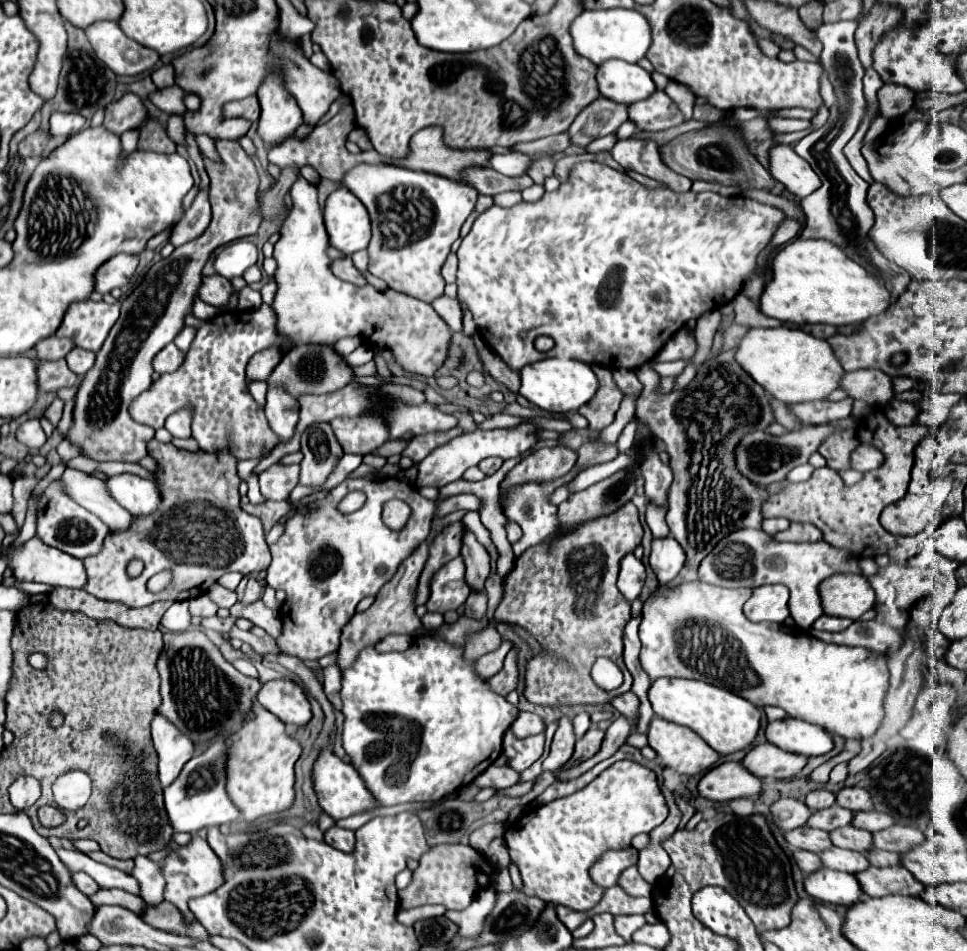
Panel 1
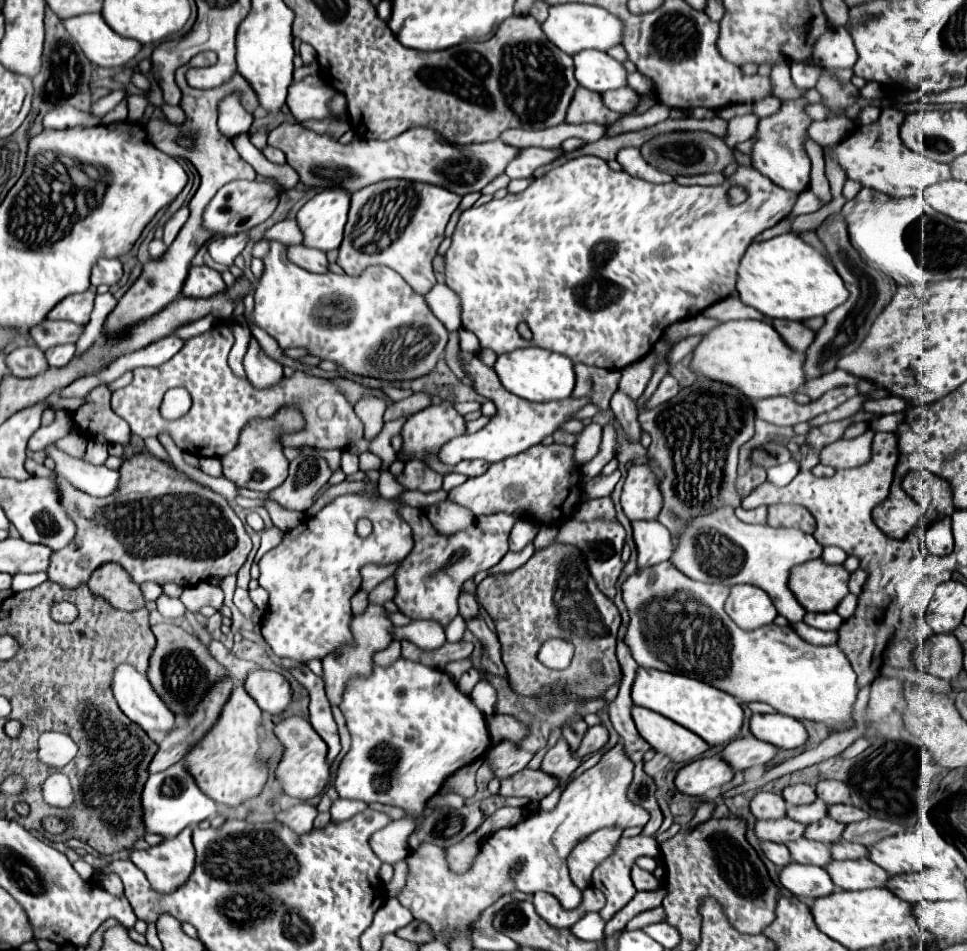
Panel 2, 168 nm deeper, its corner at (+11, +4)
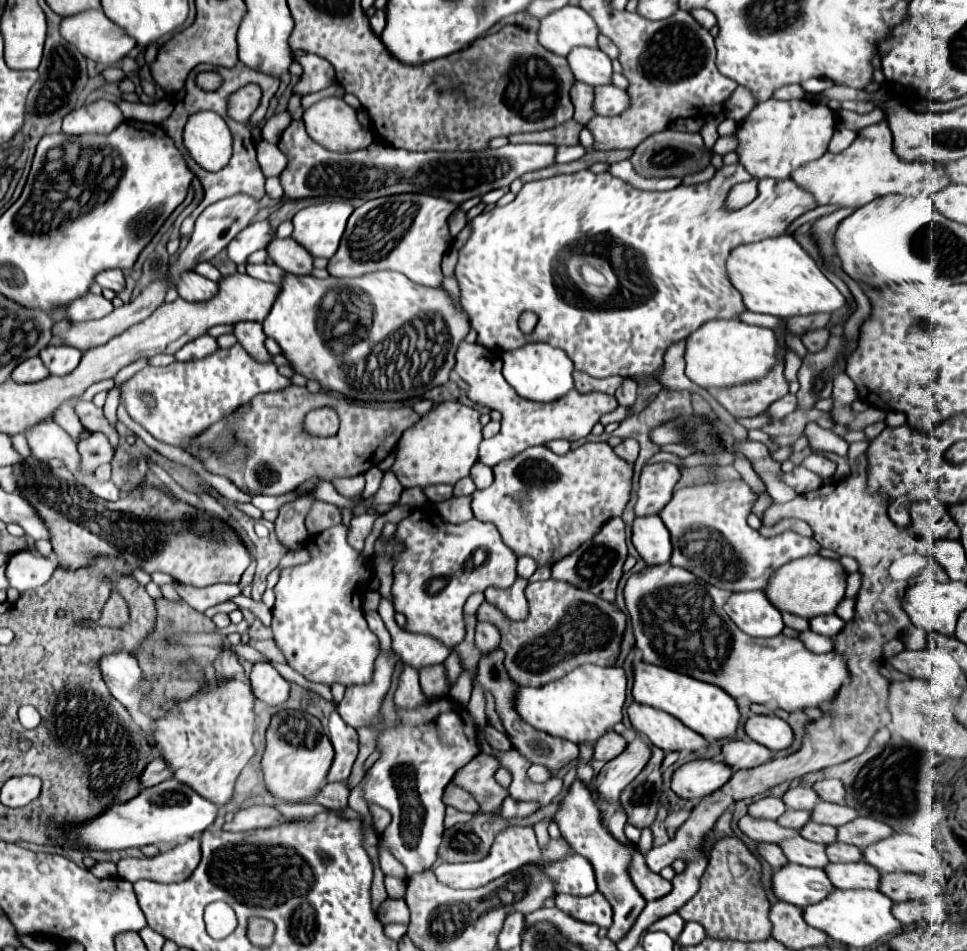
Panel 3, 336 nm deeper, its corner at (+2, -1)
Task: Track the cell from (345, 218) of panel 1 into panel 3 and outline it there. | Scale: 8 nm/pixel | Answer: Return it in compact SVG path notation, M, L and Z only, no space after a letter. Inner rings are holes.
M347 200L313 204L293 216L291 238L297 240L313 258L331 258L343 236L353 206Z

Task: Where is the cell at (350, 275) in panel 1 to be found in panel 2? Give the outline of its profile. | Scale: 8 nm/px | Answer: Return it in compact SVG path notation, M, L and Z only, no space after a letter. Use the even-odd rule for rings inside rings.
M296 245L296 247L288 247L288 257L296 265L312 273L328 273L328 257L324 251L310 249L306 245Z

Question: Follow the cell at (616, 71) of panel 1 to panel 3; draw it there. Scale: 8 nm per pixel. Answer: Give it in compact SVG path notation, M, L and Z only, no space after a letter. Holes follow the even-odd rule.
M575 46L567 54L567 62L577 80L587 82L589 86L611 84L611 74L613 74L611 58L603 54L599 48Z

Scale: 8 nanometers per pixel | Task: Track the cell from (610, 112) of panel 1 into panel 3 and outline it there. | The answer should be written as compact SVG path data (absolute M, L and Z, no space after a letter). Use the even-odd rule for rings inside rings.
M575 80L575 84L571 86L571 102L575 106L575 116L573 120L579 124L587 124L589 118L593 118L593 88L585 82Z

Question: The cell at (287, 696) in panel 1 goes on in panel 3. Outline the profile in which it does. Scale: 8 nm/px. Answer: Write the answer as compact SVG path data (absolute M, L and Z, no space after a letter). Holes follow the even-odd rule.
M265 660L253 664L251 688L253 694L269 706L279 706L289 698L289 682Z

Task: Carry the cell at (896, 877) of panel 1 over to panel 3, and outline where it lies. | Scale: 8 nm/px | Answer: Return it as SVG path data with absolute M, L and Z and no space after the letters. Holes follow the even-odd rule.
M855 862L855 864L827 864L825 874L833 882L835 888L869 888L877 890L881 872L877 872L867 862Z

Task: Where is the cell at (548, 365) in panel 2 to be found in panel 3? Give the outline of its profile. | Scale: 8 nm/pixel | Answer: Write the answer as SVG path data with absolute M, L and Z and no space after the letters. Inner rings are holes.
M533 342L521 346L521 350L509 350L501 354L503 360L503 376L515 388L515 392L523 398L535 402L551 402L561 398L573 386L573 362L563 350L557 350L545 342Z

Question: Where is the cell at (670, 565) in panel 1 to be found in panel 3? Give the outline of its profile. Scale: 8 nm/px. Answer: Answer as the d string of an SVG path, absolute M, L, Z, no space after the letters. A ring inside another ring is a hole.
M637 516L633 522L633 546L639 556L649 564L665 564L671 558L669 530L659 516Z

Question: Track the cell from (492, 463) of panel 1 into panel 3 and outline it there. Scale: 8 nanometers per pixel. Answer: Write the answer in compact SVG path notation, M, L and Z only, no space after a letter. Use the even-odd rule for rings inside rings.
M477 462L473 468L471 468L471 478L477 486L477 490L483 490L487 486L493 484L493 470L481 462Z

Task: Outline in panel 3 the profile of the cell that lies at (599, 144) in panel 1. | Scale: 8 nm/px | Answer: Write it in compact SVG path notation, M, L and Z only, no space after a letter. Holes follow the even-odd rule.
M567 120L551 130L543 130L543 132L531 132L531 134L511 134L509 142L517 143L539 143L539 144L555 144L555 146L563 146L563 144L577 144L579 142L579 132L581 132L581 124L577 124L575 120Z

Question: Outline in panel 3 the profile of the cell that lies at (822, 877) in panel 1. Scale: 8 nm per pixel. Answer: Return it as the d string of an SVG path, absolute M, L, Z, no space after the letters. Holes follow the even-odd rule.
M785 864L773 872L773 894L781 902L805 908L821 902L833 890L827 874L821 868L807 868L799 864Z

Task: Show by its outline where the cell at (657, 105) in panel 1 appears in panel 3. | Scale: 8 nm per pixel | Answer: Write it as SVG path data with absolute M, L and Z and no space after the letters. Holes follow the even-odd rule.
M607 84L607 86L595 86L595 98L593 98L593 110L599 116L617 116L629 106L629 98L625 90Z

